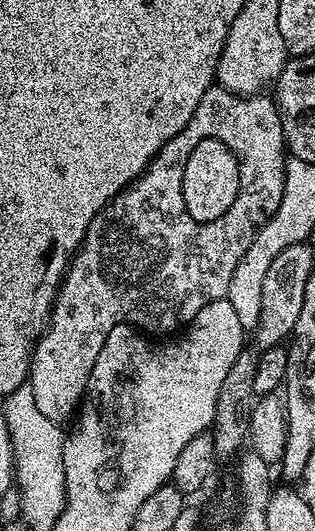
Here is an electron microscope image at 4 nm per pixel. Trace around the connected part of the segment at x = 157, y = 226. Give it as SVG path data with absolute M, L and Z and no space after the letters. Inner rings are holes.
M220 86L209 88L185 128L162 146L138 180L123 189L93 219L80 248L69 261L69 269L57 291L57 301L53 303L53 313L29 362L27 382L35 394L35 406L39 406L46 418L65 422L80 409L95 358L99 358L99 350L103 350L103 342L115 326L132 324L149 334L173 334L188 325L207 302L228 297L229 283L241 256L248 250L258 228L279 209L283 198L287 161L285 131L274 97L265 95L237 96ZM201 136L221 136L221 140L233 144L237 156L241 156L241 196L233 200L233 212L229 212L225 220L209 224L209 228L197 228L197 224L185 216L185 208L181 208L181 168L185 168L189 148L193 148Z

